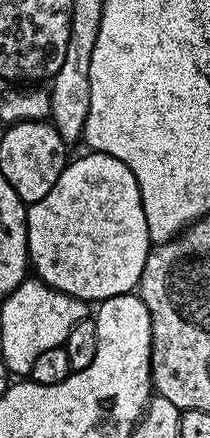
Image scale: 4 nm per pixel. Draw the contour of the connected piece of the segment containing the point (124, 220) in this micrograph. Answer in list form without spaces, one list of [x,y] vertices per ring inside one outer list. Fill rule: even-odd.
[[[86,151],[83,154],[83,157],[78,157],[75,161],[73,158],[66,164],[60,179],[56,179],[56,183],[52,186],[52,191],[48,191],[48,195],[44,195],[44,199],[29,202],[26,211],[26,251],[28,265],[32,270],[33,276],[37,280],[43,281],[47,288],[66,293],[72,298],[87,303],[101,303],[112,299],[116,295],[133,293],[137,290],[138,281],[144,271],[144,263],[148,259],[152,248],[152,242],[148,231],[148,219],[144,219],[144,207],[142,206],[140,187],[136,183],[136,175],[132,175],[132,171],[128,171],[128,167],[124,163],[120,163],[120,159],[112,159],[112,155],[107,153]]]

